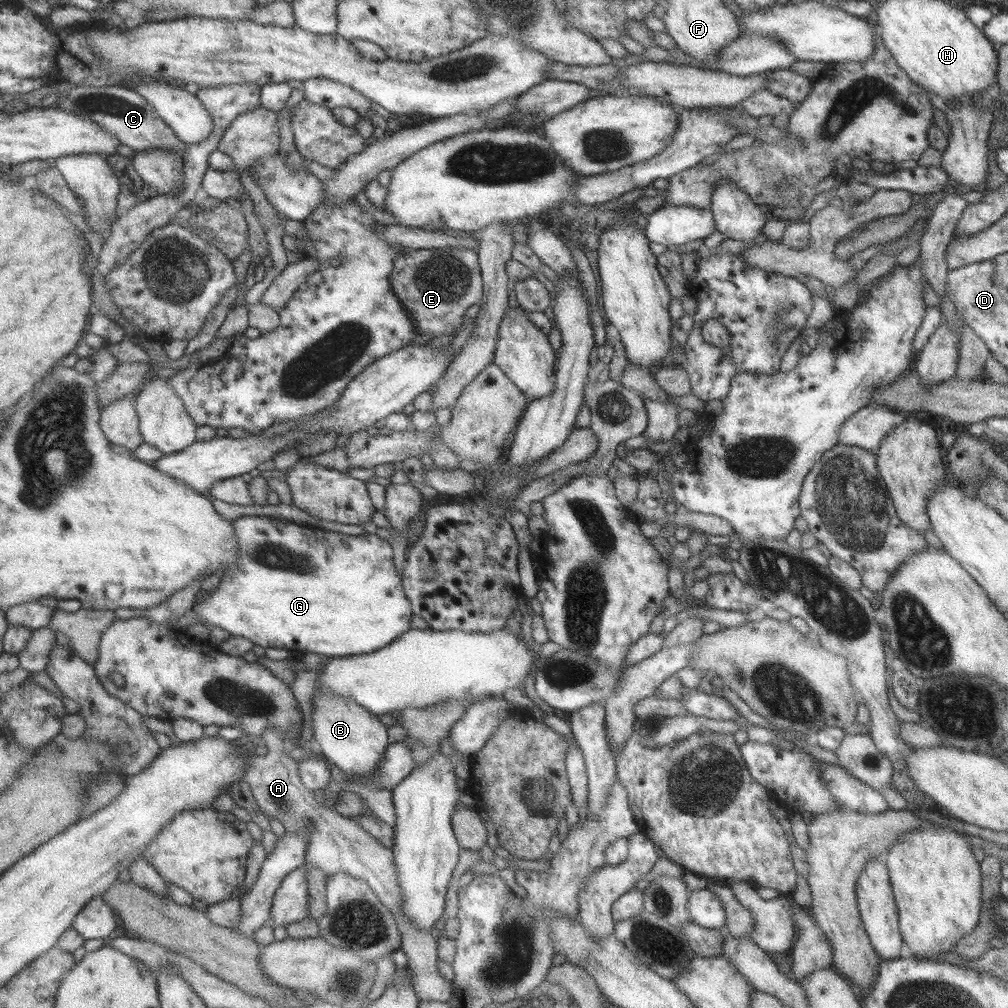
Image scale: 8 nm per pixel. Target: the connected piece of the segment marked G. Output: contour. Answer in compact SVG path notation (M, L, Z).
M243 515L237 522L237 536L239 538L239 561L232 570L225 573L220 585L211 593L203 595L199 603L195 603L195 612L199 618L205 620L208 627L218 626L232 636L242 636L264 648L282 648L291 653L295 651L314 652L324 658L345 657L351 655L363 655L375 652L389 646L394 640L413 628L414 612L412 602L403 584L403 577L397 572L397 566L393 562L393 546L390 540L385 540L377 534L364 533L362 535L349 535L343 532L326 530L322 524L317 527L289 522L287 519L276 519L270 516Z

